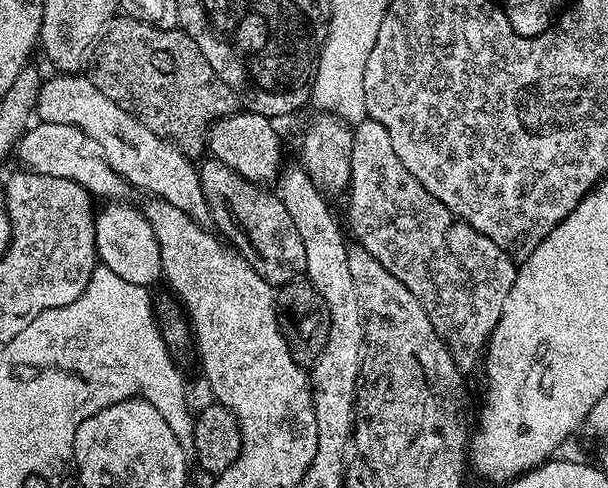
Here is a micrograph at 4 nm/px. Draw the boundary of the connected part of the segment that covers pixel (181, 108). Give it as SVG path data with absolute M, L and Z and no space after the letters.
M113 17L109 22L91 59L90 77L94 88L98 88L102 96L110 96L118 108L126 108L126 112L146 124L150 132L167 142L173 142L186 157L199 159L205 153L208 131L213 121L237 113L238 95L230 88L230 84L226 84L226 80L222 80L222 76L218 76L218 72L214 72L214 68L210 68L210 60L202 56L202 48L198 48L198 44L194 44L194 40L190 40L183 30L159 30L157 26L139 22L134 17L120 17Z

